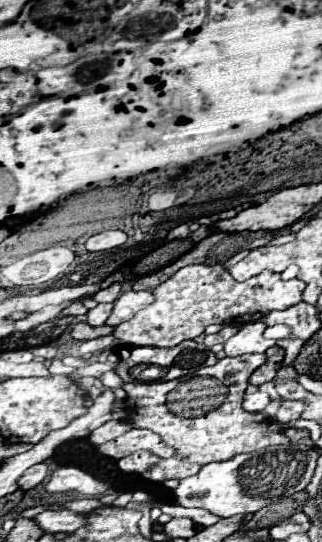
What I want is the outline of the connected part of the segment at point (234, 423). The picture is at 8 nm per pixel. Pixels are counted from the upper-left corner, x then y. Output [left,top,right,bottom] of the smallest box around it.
[119,354,289,482]

